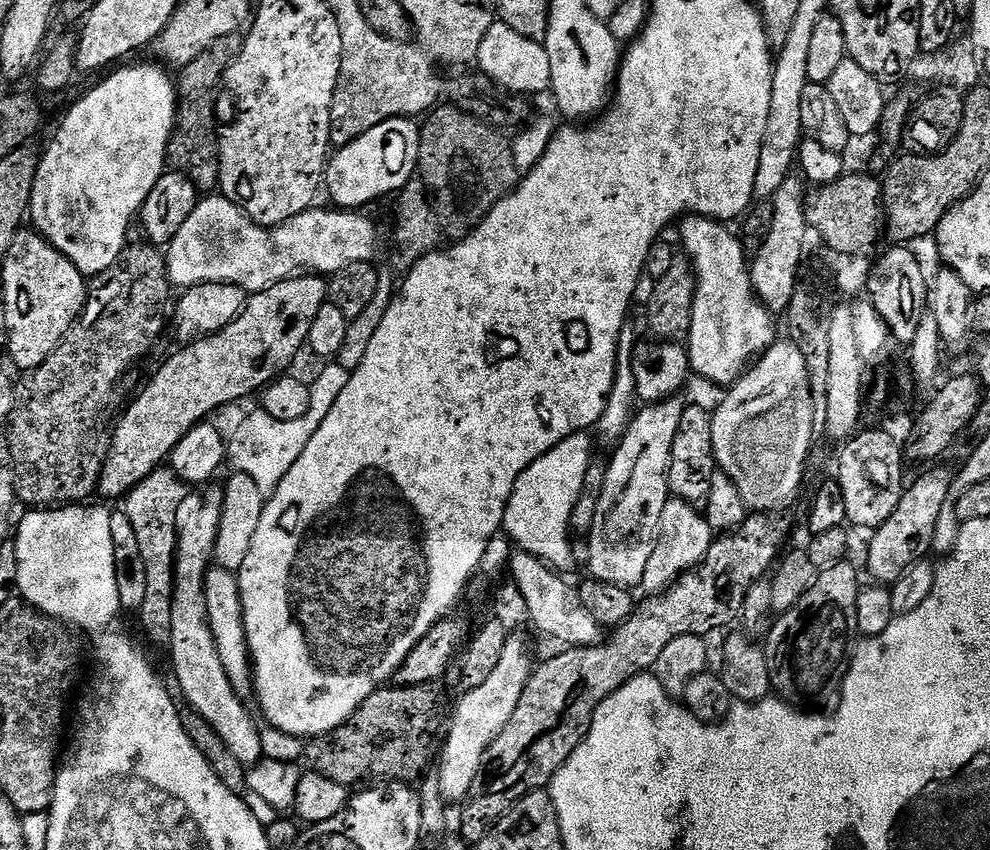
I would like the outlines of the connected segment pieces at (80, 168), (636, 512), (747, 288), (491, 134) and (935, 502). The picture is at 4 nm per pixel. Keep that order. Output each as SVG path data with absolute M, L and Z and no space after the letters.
M151 63L109 71L97 88L90 89L65 114L56 137L49 142L48 149L43 149L40 169L36 171L31 223L35 231L78 266L85 278L95 278L114 266L129 239L128 227L134 224L150 190L154 190L158 178L166 171L168 140L176 124L176 86L173 77L168 77L169 73L159 63Z
M677 394L671 396L669 400L663 400L657 404L649 404L641 407L635 413L632 420L628 424L628 428L624 432L618 443L615 445L616 453L610 456L608 460L608 469L606 470L606 482L602 486L602 498L598 498L598 511L594 513L594 526L588 531L586 543L588 543L588 568L591 579L601 580L602 582L610 582L614 586L622 586L629 590L635 589L643 582L643 575L646 571L646 564L650 560L650 556L654 554L656 537L659 534L659 524L662 522L662 510L665 509L670 493L668 491L668 471L672 465L672 451L674 450L674 434L678 434L678 422L682 422L682 414L686 407L686 400L683 395Z
M689 214L679 221L679 228L683 251L696 271L696 297L686 337L688 362L691 371L702 379L731 386L744 375L753 358L777 343L774 316L757 299L752 288L749 257L741 237L737 233L735 236L727 223Z
M437 107L423 121L416 175L395 197L396 225L392 228L392 240L396 243L396 257L393 258L392 264L400 274L407 273L408 269L431 252L439 252L445 246L451 246L458 240L465 240L483 222L486 213L499 200L516 191L516 185L522 179L521 170L514 162L509 137L501 129L477 120L461 108L447 107Z
M932 468L924 472L916 481L905 487L902 498L893 514L874 530L869 544L867 573L872 574L877 583L893 584L901 579L911 565L923 561L933 549L932 544L936 532L936 524L948 492L953 482L953 469Z

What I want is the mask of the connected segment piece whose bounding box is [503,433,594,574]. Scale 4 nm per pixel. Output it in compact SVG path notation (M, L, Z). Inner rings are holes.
M587 433L571 435L542 458L536 459L519 476L504 515L505 534L514 539L523 551L543 559L562 574L569 574L576 566L569 524L578 495L585 485L586 470L594 456L589 438Z

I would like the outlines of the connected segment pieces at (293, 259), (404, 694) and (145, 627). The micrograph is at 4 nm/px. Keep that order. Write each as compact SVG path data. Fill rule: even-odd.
M208 194L197 203L194 214L190 214L190 218L186 218L182 230L178 230L178 234L166 246L166 259L168 262L168 282L177 289L183 290L192 288L196 284L233 284L238 286L246 294L255 294L266 290L270 286L274 286L283 280L291 280L293 276L301 274L331 274L342 270L346 265L354 262L369 263L373 259L372 255L376 252L376 228L370 221L356 210L331 210L327 212L321 206L313 206L308 211L298 214L294 218L290 218L284 224L279 224L276 228L263 228L261 224L253 222L247 214L238 206L234 206L234 202L230 202L222 194Z
M430 684L409 688L380 688L370 694L370 698L366 698L366 702L358 706L358 710L354 710L345 724L324 736L307 741L307 767L349 790L369 782L419 781L424 776L422 774L427 770L432 755L433 760L437 755L438 741L442 736L440 715L444 712L444 704L440 701L438 689L439 687Z
M161 466L154 470L122 501L122 511L130 518L142 558L139 567L144 567L144 597L140 600L140 628L144 636L156 648L167 650L170 646L170 617L172 609L172 573L176 566L176 519L178 510L185 507L184 500L190 492L189 485L178 478L171 467Z

